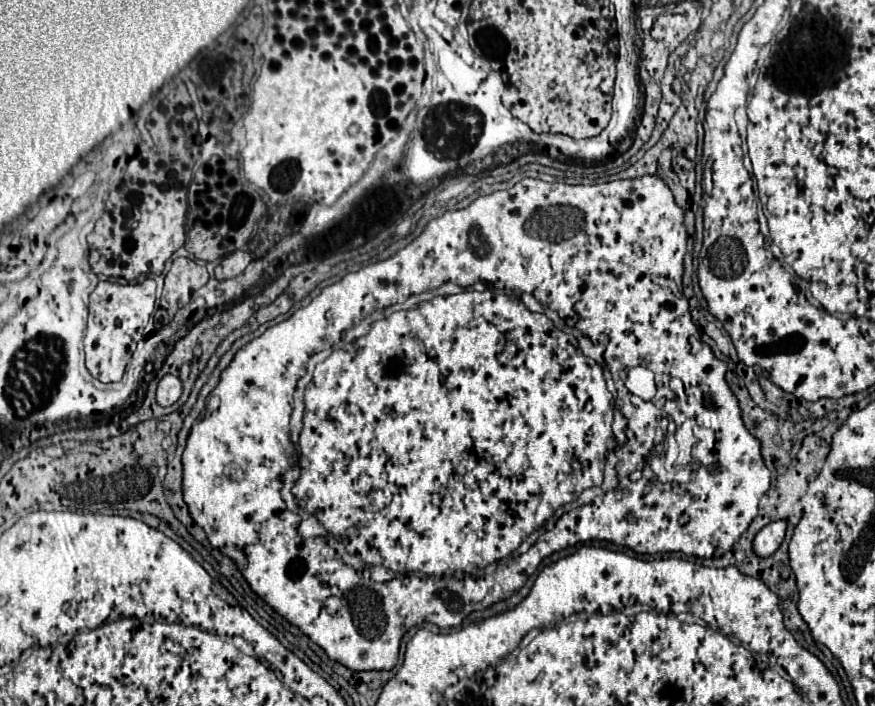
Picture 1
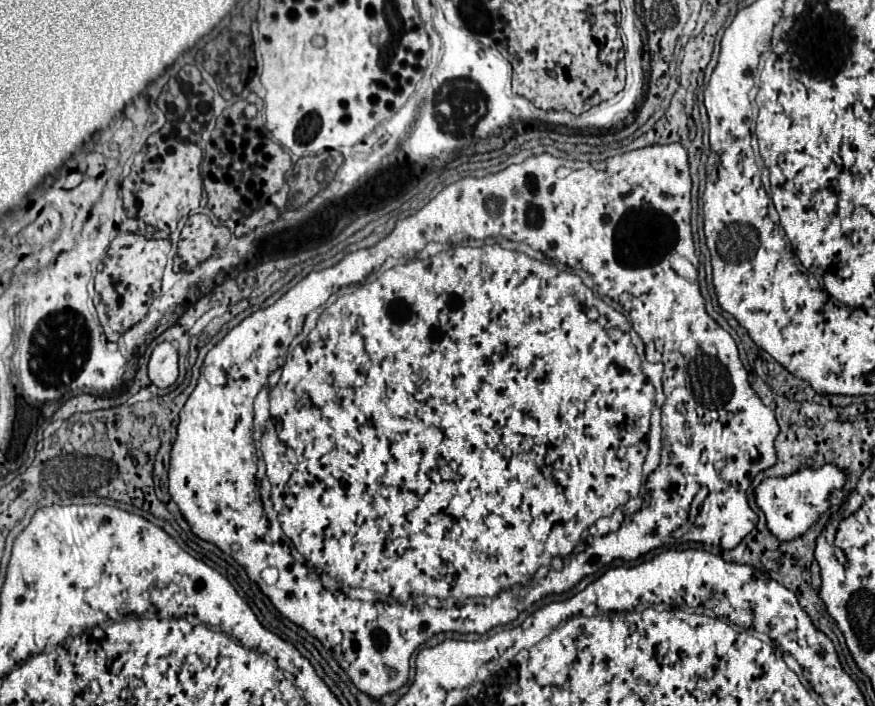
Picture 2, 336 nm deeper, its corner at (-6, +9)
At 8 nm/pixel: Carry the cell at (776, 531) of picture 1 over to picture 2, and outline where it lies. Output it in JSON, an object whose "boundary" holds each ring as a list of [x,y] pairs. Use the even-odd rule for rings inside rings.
{"boundary":[[[824,464],[820,468],[800,468],[790,476],[774,476],[762,480],[754,488],[756,504],[766,516],[768,530],[778,540],[794,540],[800,538],[810,526],[818,522],[818,518],[830,508],[830,496],[834,490],[844,488],[846,472],[834,464]]]}

